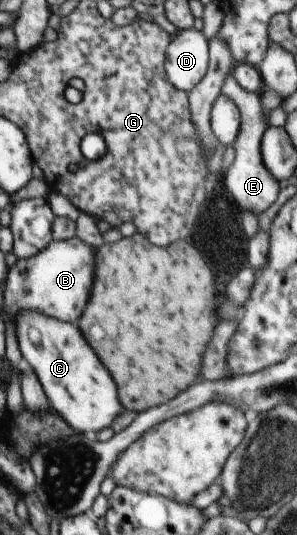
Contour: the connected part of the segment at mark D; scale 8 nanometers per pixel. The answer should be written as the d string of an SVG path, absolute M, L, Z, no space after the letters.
M194 27L182 30L168 44L165 56L169 82L179 90L192 91L202 81L209 66L209 43L205 32Z

